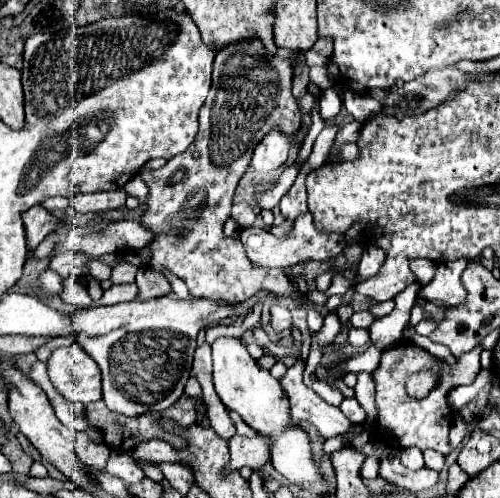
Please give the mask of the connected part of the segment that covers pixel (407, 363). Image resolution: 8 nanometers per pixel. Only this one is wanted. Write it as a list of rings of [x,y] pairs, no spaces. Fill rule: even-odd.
[[[402,340],[398,346],[384,350],[380,366],[372,372],[372,378],[376,384],[376,408],[378,408],[378,420],[374,426],[374,434],[378,434],[386,442],[390,438],[396,438],[400,448],[418,446],[420,450],[432,448],[432,450],[438,450],[442,454],[448,454],[450,452],[448,430],[452,424],[452,410],[446,402],[446,396],[454,386],[474,382],[476,374],[482,368],[480,354],[482,354],[482,346],[472,348],[472,352],[466,352],[454,364],[448,364],[448,362],[432,356],[430,352],[426,352],[418,344],[414,344],[412,340]],[[434,366],[440,372],[438,384],[428,392],[426,398],[422,398],[422,400],[410,398],[406,392],[406,380],[410,378],[410,374],[414,374],[414,370],[434,368]]]

